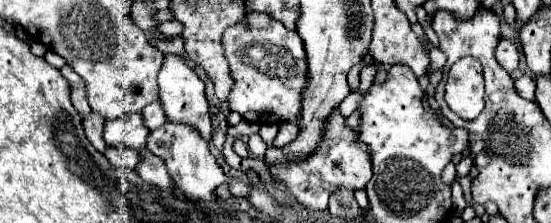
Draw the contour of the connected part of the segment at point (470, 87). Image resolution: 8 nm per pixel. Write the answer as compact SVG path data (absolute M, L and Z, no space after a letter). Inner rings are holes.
M461 58L453 64L445 86L446 102L457 116L473 120L485 106L483 66L477 58Z

